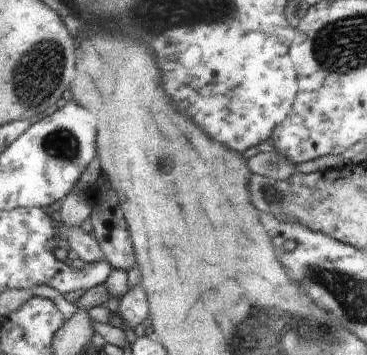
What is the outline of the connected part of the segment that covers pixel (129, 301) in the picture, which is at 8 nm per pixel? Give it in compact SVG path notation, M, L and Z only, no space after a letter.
M141 283L129 288L129 292L119 299L117 312L123 324L133 330L140 331L148 323L148 302Z

